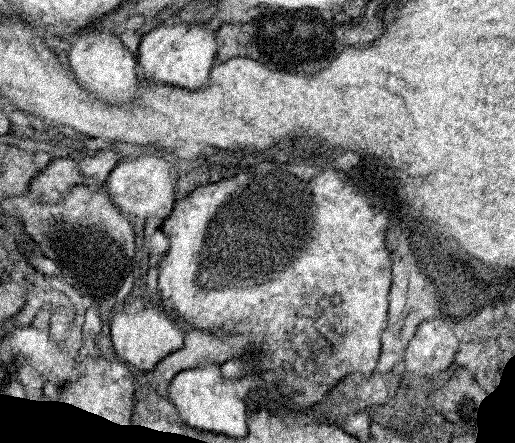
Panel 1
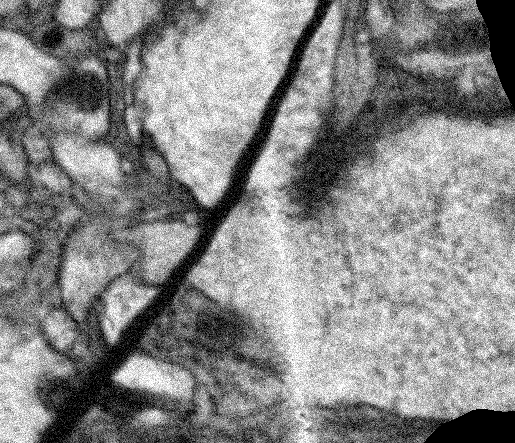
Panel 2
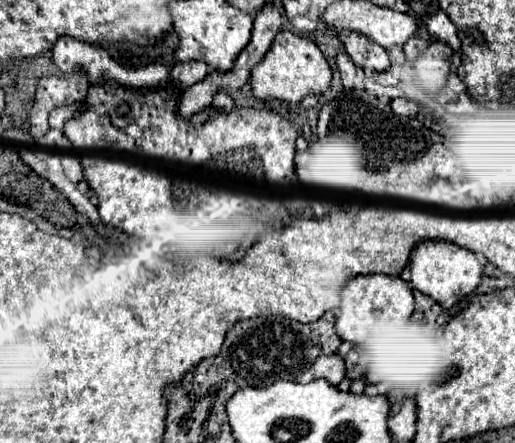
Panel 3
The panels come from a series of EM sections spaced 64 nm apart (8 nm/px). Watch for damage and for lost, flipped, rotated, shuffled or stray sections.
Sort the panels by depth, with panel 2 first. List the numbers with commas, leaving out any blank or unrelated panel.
2, 1, 3

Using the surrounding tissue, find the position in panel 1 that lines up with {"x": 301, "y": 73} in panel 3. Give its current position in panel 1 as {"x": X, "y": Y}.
{"x": 137, "y": 328}

